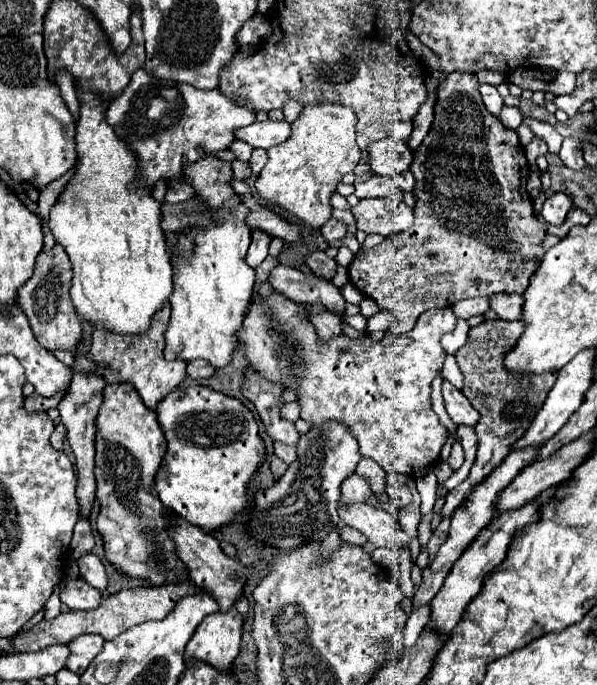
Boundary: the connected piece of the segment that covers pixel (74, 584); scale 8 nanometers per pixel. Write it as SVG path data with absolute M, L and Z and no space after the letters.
M65 578L59 594L61 602L67 604L71 610L91 610L97 608L101 602L101 592L89 586L83 578Z

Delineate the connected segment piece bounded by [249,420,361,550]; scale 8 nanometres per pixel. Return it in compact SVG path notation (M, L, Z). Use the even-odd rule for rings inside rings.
M337 420L313 424L297 442L297 460L289 466L275 486L257 494L255 514L249 530L257 540L269 546L291 550L301 544L321 542L339 522L337 504L341 500L341 482L357 468L361 460L359 444L351 430Z

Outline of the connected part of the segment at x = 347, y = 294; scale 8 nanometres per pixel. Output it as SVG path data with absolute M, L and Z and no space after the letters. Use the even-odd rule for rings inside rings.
M347 282L347 284L341 288L341 294L343 294L343 298L345 298L347 302L351 302L351 304L359 304L359 302L365 298L359 290L355 290L355 286L353 286L351 282Z

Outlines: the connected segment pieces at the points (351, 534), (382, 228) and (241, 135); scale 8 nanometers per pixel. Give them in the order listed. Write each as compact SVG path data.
M349 526L341 527L339 535L341 541L355 546L362 546L367 542L366 537L360 531Z
M363 198L357 206L351 208L351 212L357 220L357 228L367 234L375 232L381 236L391 236L413 224L413 208L409 208L405 202L395 202L391 198Z
M273 120L253 122L235 132L237 140L243 140L253 148L265 148L265 150L285 142L289 136L291 136L291 126L287 122L273 122Z

